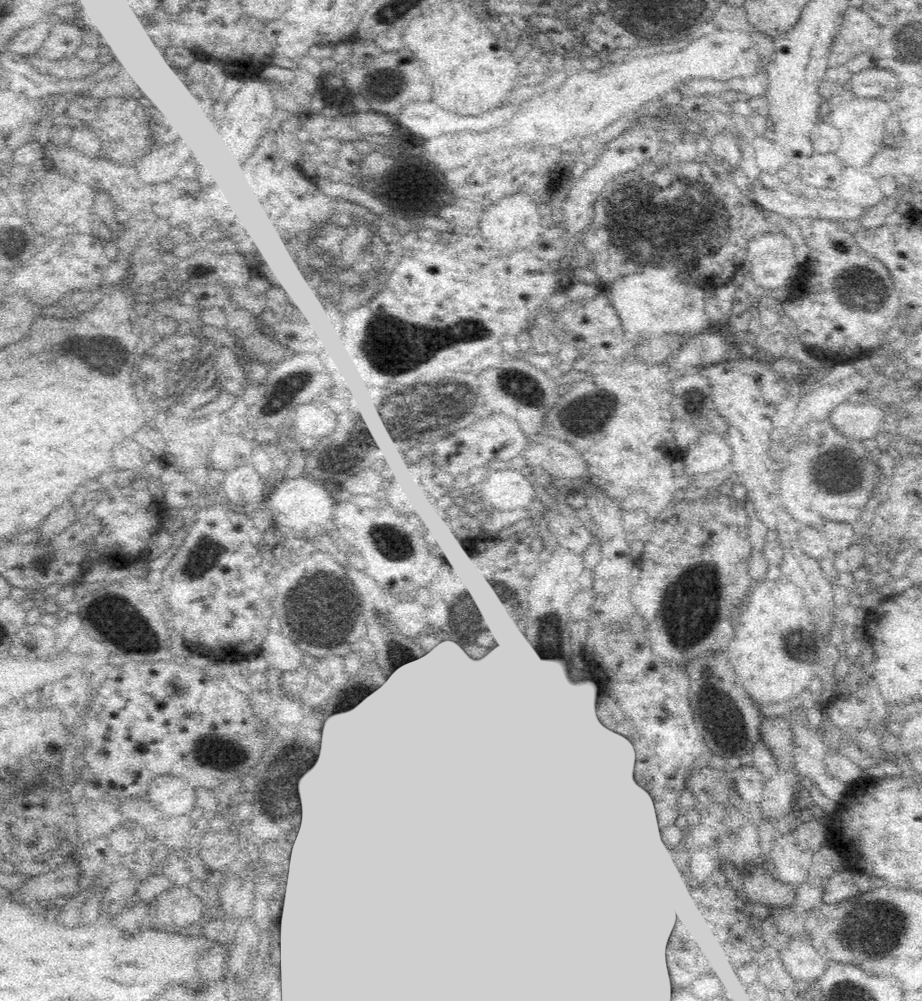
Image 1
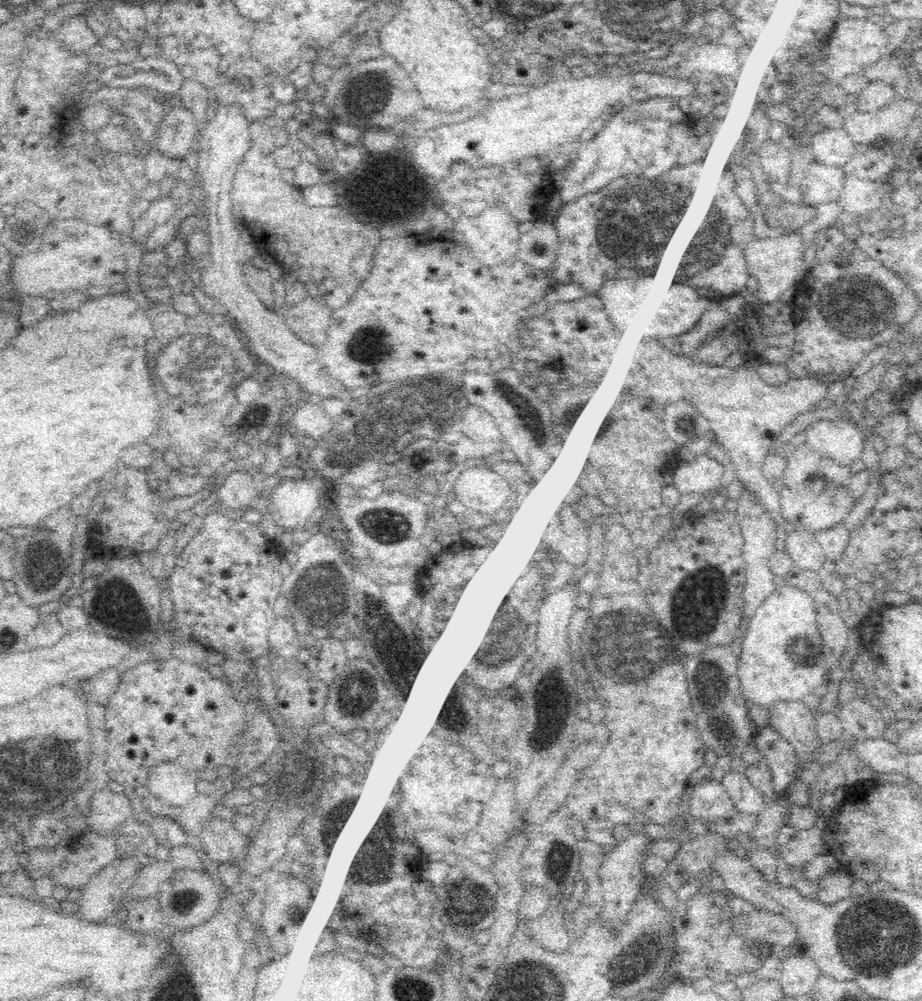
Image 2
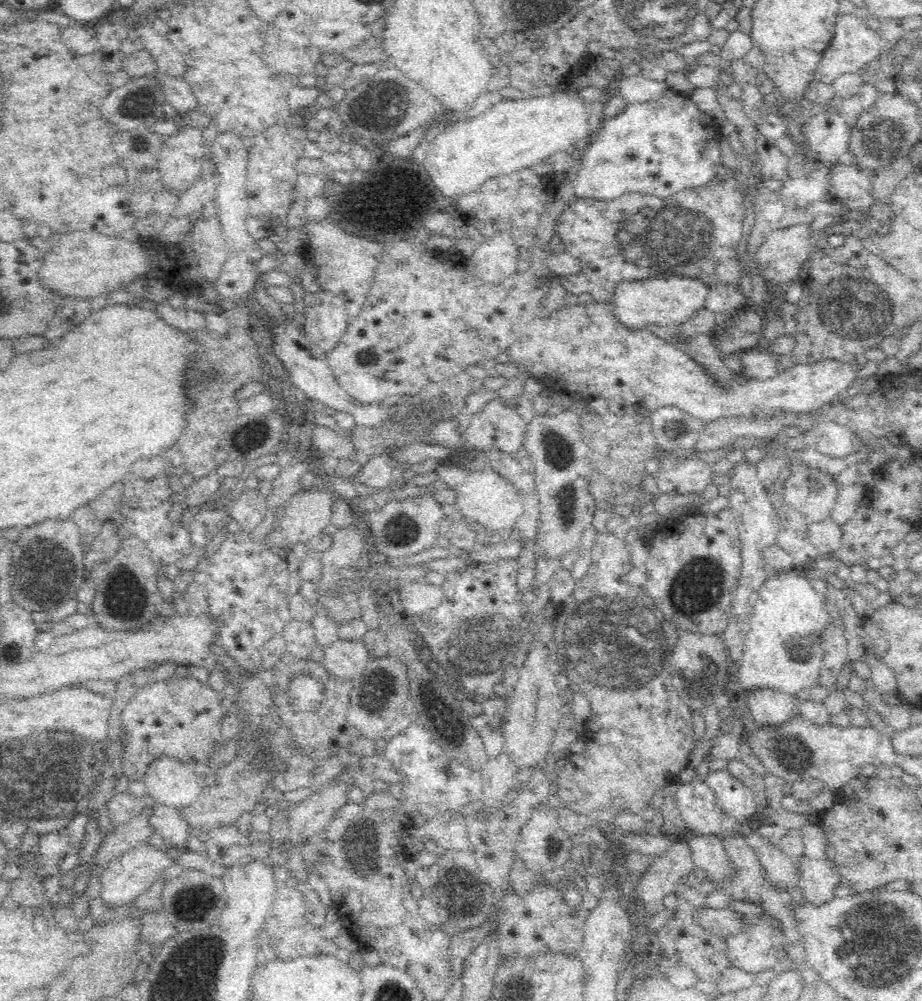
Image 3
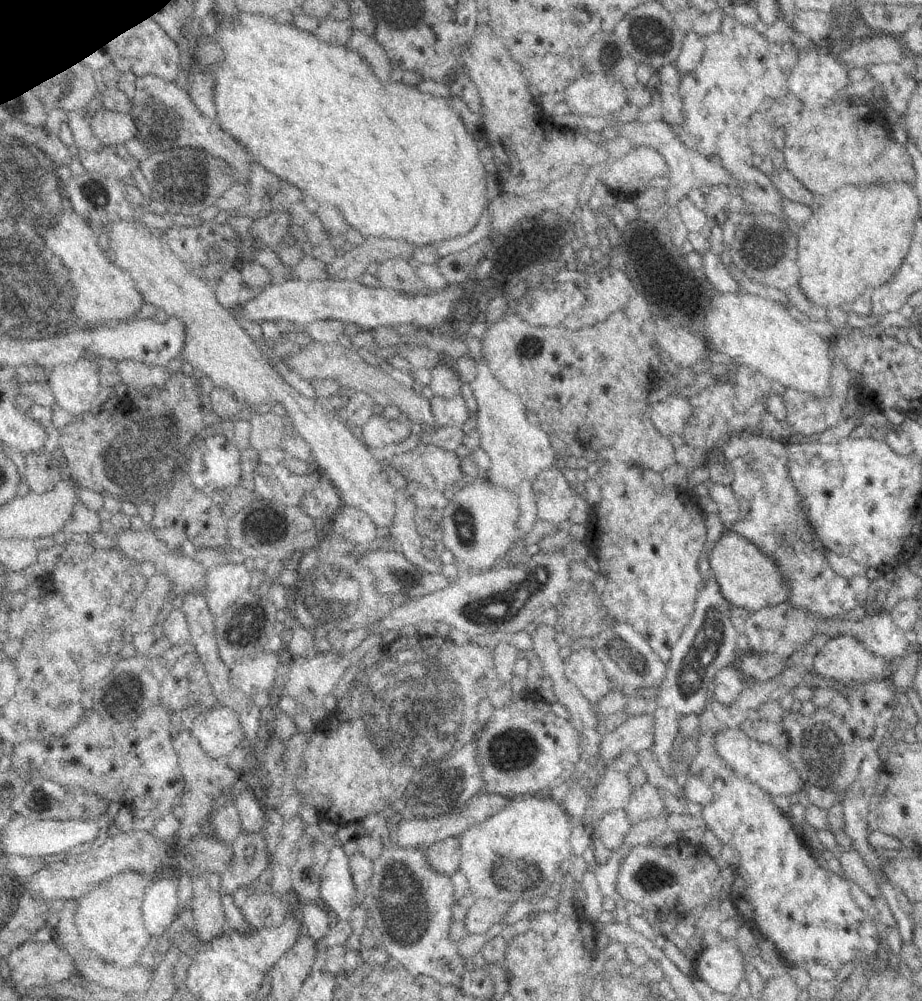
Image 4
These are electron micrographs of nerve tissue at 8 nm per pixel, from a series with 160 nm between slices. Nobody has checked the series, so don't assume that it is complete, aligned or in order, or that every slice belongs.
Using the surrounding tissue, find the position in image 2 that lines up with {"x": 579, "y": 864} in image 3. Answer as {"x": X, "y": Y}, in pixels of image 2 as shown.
{"x": 589, "y": 869}

